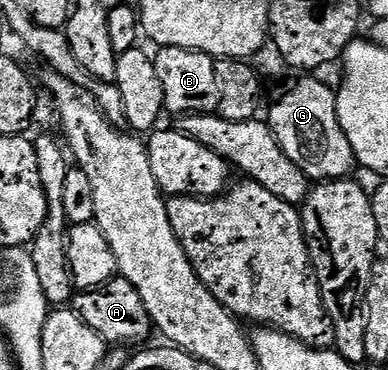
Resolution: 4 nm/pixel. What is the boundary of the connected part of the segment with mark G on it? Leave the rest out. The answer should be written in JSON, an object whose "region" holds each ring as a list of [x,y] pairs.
{"region":[[[304,75],[293,89],[288,89],[272,105],[266,114],[269,129],[282,147],[286,159],[290,163],[298,163],[301,171],[310,179],[334,181],[349,176],[358,162],[350,147],[350,139],[346,139],[346,131],[342,131],[336,106],[337,90],[332,89],[324,81],[315,81],[315,76]]]}

